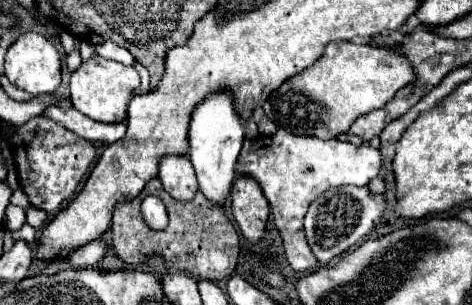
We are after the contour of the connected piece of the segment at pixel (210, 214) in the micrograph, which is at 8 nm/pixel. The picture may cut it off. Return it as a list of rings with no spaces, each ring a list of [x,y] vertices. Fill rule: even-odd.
[[[158,177],[152,179],[136,199],[120,203],[116,207],[112,223],[112,249],[124,263],[130,265],[144,263],[150,255],[160,255],[170,273],[188,271],[190,275],[202,277],[206,281],[222,281],[230,277],[238,265],[238,253],[240,253],[238,233],[234,225],[230,225],[222,207],[212,205],[200,191],[196,193],[196,199],[190,203],[176,201],[164,191]],[[148,195],[160,197],[166,205],[168,227],[162,231],[150,229],[142,217],[140,203]]]

